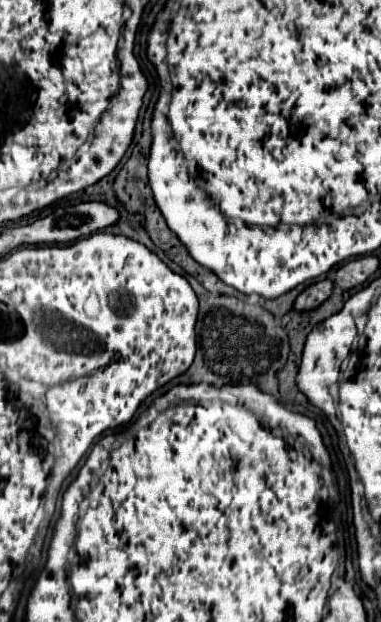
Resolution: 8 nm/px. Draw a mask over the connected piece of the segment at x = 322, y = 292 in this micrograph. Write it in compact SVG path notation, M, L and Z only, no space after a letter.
M321 280L321 282L315 282L315 284L307 286L297 296L297 300L293 302L293 310L305 312L305 310L317 308L321 302L325 302L331 296L331 290L333 290L333 282L331 280Z

